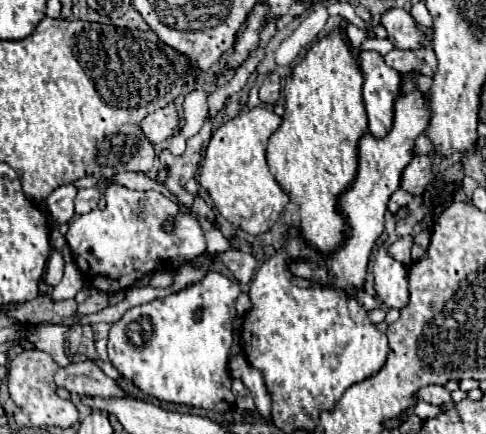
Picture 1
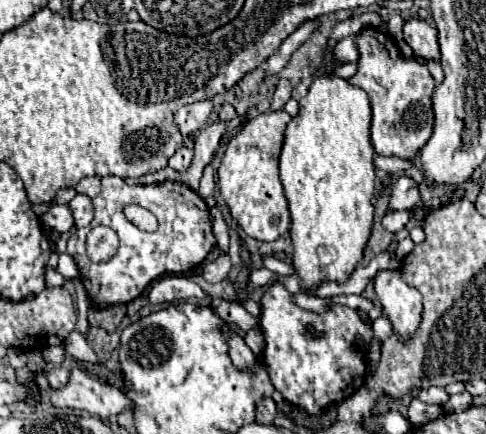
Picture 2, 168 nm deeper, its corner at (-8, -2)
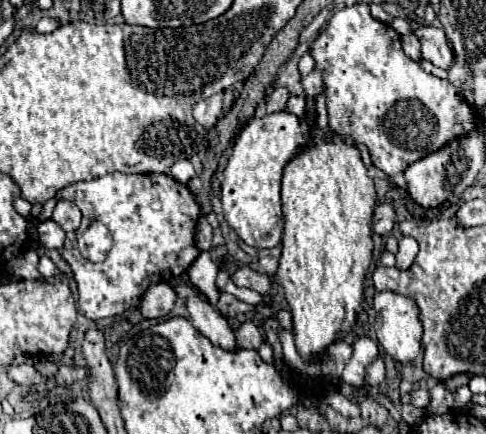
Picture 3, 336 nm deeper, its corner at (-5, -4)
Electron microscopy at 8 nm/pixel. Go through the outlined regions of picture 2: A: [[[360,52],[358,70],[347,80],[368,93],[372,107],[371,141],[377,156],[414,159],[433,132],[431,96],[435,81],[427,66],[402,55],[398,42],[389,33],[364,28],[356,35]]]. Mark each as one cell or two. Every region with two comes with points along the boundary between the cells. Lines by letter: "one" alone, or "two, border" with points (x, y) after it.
A: one

